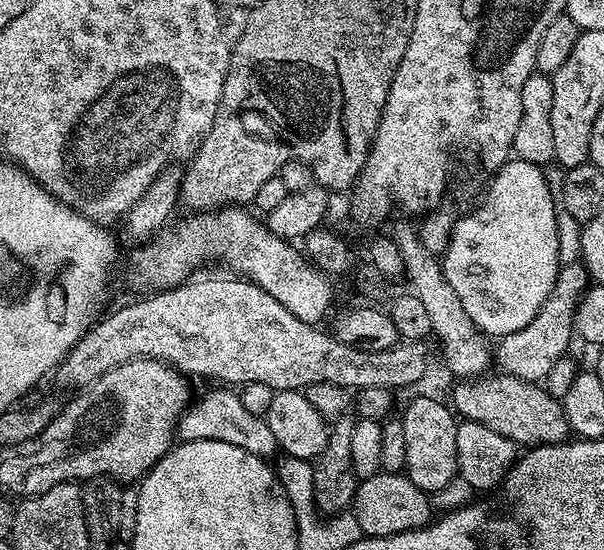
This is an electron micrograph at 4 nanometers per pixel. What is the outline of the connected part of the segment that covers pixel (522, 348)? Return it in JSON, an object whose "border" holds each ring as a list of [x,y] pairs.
{"border":[[[574,259],[571,265],[563,264],[559,268],[556,275],[556,283],[552,287],[552,291],[548,295],[548,299],[544,303],[544,307],[540,307],[540,311],[536,311],[536,319],[532,319],[532,323],[528,323],[528,327],[524,327],[515,333],[509,333],[508,336],[501,338],[496,345],[496,361],[500,366],[501,372],[510,374],[511,377],[519,377],[525,381],[535,383],[545,382],[549,373],[552,371],[558,361],[563,360],[567,356],[566,348],[570,345],[570,340],[575,340],[576,330],[574,328],[574,316],[578,310],[578,300],[582,298],[582,294],[588,288],[588,274],[586,266],[581,260]]]}

